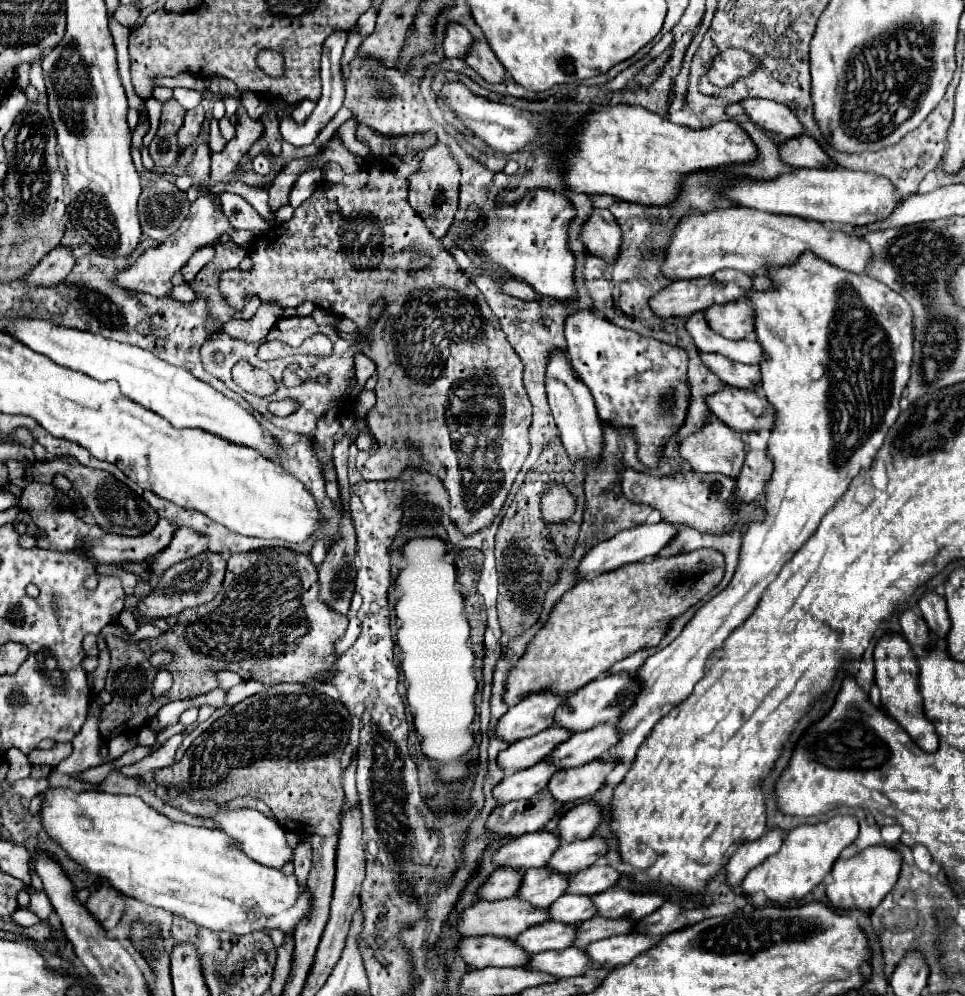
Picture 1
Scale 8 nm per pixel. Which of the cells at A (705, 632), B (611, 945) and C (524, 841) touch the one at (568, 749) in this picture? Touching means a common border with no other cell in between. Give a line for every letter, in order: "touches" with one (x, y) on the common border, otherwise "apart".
A: touches (617, 738)
B: apart
C: apart

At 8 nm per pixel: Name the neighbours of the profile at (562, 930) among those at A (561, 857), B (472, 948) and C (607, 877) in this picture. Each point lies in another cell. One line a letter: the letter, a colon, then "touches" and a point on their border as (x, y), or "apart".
A: apart
B: touches (520, 947)
C: apart

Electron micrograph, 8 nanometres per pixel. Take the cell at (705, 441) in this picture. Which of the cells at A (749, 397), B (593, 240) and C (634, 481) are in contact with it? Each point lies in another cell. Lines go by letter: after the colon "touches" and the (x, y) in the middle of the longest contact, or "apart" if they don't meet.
A: touches (725, 423)
B: apart
C: touches (713, 472)

